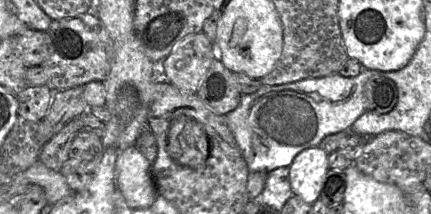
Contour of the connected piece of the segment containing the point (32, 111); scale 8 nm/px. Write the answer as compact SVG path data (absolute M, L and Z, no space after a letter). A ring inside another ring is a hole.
M28 85L17 95L19 117L31 122L42 120L50 109L53 93L47 85Z

